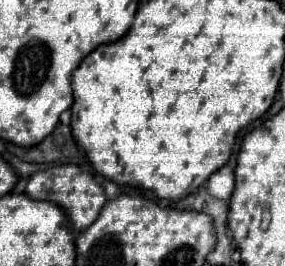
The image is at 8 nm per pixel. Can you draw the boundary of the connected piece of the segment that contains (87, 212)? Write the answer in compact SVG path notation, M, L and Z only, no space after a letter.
M60 164L60 166L52 166L52 168L36 172L26 186L26 194L30 198L50 200L50 202L56 202L58 206L62 206L68 212L76 234L90 228L96 222L96 216L100 214L102 206L106 204L104 188L98 184L94 174L84 172L80 166L74 166L74 164Z

